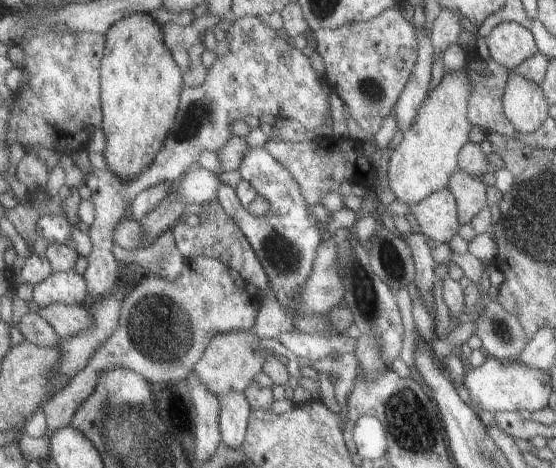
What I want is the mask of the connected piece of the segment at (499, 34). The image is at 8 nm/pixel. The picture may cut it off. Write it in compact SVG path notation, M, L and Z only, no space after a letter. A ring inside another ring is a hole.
M517 22L496 25L485 39L493 60L509 71L538 51L531 30Z

